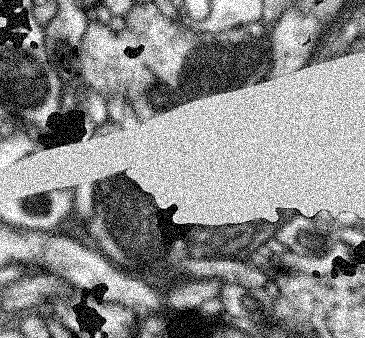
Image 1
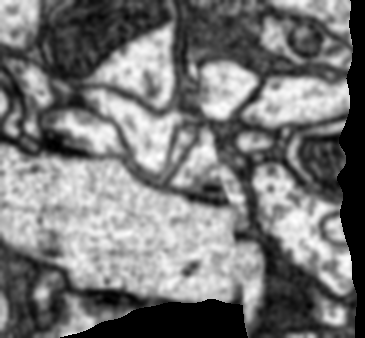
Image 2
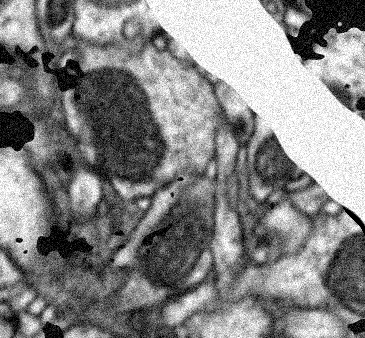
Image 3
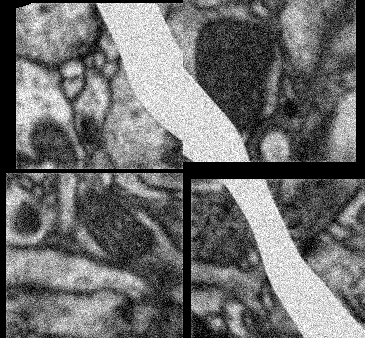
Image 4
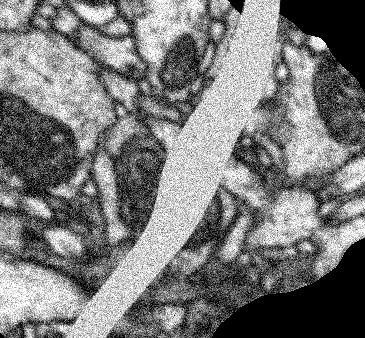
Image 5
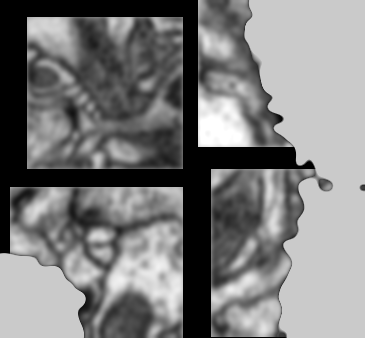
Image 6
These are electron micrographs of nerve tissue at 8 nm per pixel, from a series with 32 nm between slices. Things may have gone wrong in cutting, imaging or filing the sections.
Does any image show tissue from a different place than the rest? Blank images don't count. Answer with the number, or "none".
2

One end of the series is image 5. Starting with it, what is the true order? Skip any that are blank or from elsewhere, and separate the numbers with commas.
5, 3, 6, 4, 1

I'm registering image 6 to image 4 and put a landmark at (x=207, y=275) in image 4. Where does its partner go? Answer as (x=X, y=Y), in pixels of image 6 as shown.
(x=124, y=127)

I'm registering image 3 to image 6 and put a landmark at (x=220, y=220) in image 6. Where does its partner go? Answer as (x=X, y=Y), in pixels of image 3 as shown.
(x=179, y=228)

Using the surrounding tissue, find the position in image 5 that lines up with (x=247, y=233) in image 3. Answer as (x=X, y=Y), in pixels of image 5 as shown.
(x=238, y=152)

